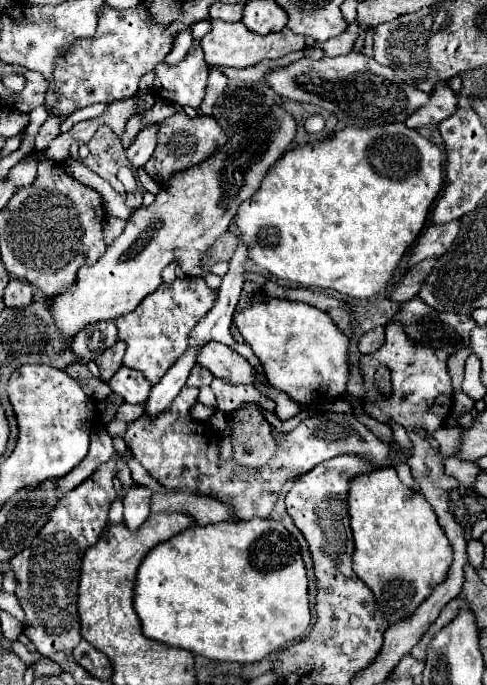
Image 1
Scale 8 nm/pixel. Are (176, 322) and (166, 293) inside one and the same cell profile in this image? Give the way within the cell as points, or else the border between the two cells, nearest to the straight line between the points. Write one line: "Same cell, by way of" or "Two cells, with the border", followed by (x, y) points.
Same cell, by way of (162, 311)

